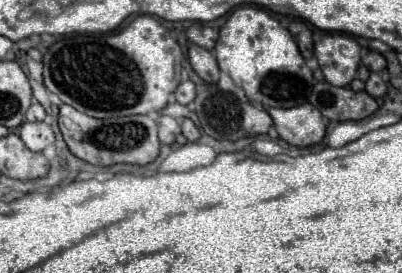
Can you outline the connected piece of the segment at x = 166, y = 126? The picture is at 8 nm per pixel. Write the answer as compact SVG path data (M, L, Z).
M162 116L160 118L160 142L162 144L174 144L178 134L180 134L178 120L172 116Z

